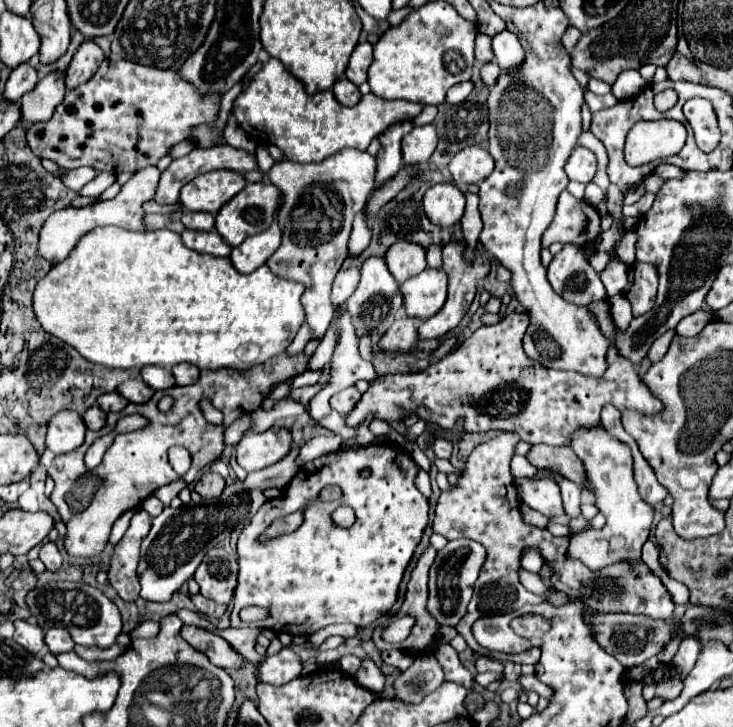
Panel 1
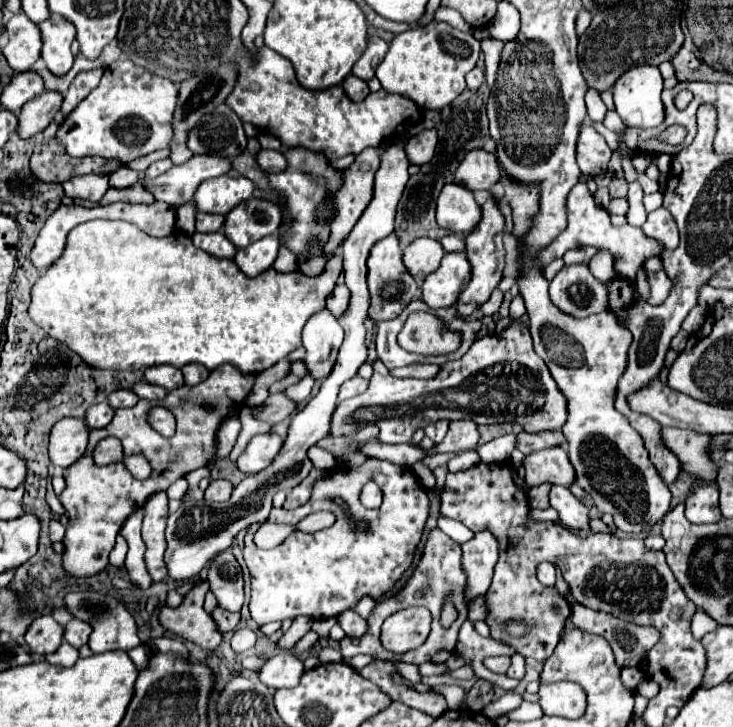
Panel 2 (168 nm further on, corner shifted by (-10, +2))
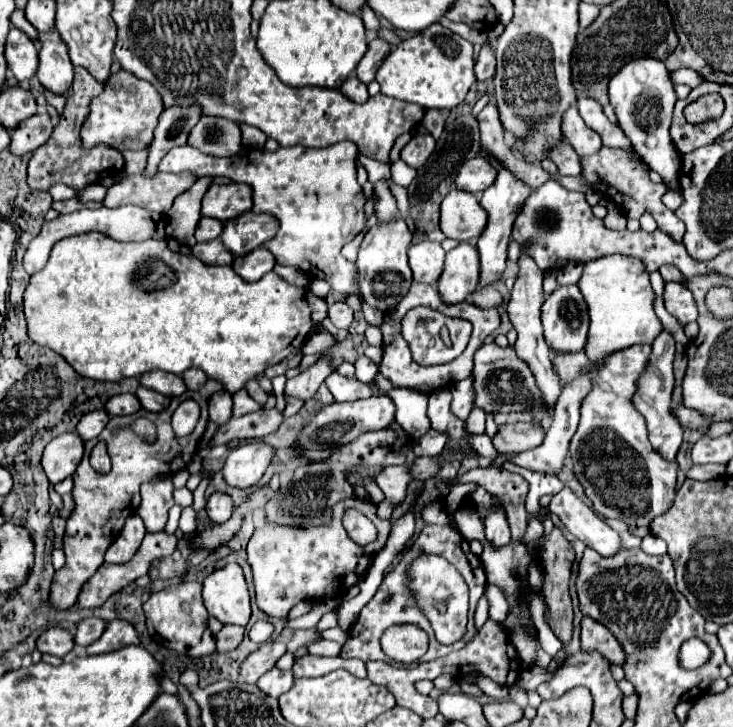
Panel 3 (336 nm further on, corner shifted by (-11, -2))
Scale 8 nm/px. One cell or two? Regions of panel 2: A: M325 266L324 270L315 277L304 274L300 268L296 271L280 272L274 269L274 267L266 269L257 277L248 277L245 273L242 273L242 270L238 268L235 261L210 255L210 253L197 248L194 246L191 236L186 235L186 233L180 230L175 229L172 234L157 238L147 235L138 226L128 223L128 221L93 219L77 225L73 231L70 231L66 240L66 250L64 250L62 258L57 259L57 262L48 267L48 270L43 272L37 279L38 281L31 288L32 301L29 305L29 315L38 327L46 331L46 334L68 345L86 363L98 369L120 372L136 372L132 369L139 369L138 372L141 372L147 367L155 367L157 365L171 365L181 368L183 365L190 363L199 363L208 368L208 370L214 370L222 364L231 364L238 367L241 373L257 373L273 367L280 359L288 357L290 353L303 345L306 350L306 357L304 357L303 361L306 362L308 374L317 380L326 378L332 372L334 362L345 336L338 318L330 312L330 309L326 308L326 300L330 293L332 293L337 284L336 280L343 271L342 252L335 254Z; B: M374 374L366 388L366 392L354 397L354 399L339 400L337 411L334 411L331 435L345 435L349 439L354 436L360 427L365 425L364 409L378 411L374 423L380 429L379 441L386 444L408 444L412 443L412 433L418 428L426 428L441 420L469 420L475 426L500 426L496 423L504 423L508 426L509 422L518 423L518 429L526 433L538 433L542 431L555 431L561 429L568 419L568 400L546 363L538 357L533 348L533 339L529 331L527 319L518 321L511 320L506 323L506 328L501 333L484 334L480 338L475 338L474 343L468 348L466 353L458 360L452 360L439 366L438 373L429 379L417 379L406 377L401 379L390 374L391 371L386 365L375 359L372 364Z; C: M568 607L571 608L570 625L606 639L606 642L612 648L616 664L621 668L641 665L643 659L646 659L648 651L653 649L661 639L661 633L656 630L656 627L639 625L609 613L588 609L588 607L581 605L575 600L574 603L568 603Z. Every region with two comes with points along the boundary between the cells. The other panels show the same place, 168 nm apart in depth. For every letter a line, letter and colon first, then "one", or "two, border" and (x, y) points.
A: two, border (325, 308), (319, 309), (302, 327), (301, 342), (303, 344)
B: one
C: one

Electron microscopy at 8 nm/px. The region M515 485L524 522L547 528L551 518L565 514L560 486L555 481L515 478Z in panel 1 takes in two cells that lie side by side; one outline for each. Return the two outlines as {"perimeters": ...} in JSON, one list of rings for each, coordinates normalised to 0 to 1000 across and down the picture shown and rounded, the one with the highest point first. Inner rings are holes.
{"perimeters":[[[[703,657],[707,686],[744,711],[769,708],[764,669],[746,657]]],[[[711,693],[711,706],[715,718],[720,718],[727,722],[746,726],[749,724],[749,718],[752,718],[752,713],[744,711],[744,708],[727,702],[718,693]]]]}

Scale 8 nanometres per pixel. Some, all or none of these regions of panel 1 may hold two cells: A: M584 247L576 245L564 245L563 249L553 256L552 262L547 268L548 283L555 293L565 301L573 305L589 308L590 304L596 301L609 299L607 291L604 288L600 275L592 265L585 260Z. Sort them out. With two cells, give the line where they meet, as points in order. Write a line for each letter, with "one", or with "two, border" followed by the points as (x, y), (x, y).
A: one

